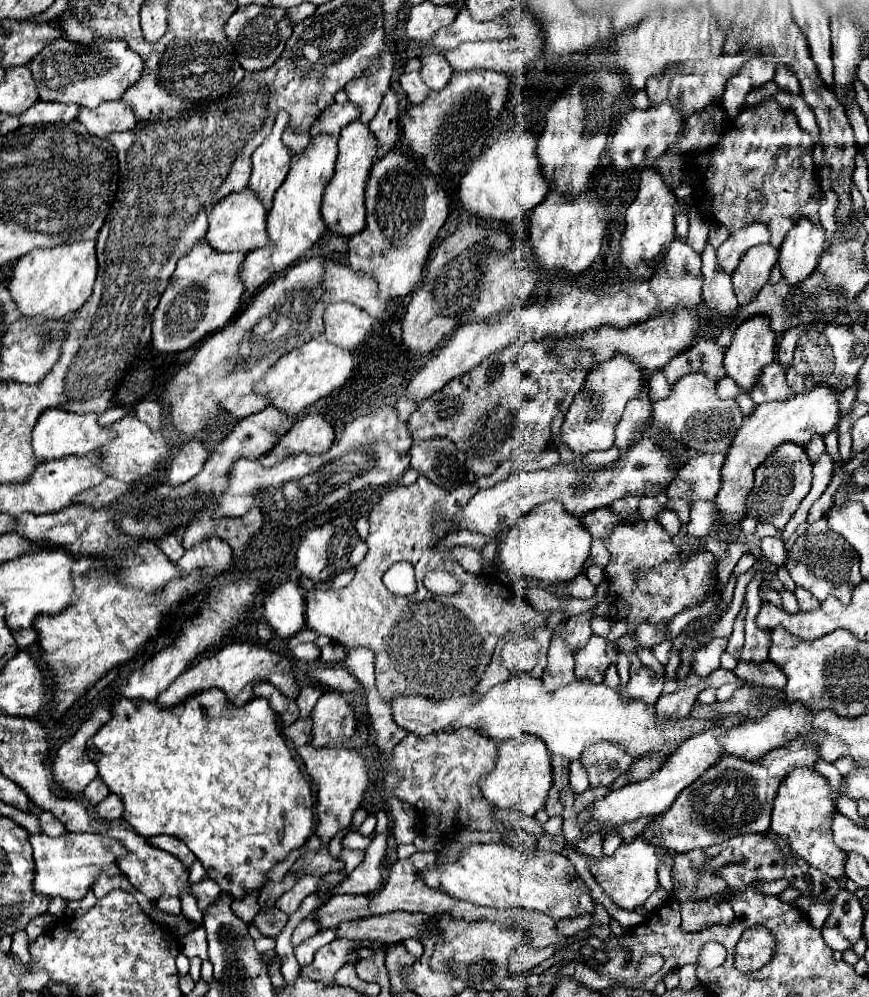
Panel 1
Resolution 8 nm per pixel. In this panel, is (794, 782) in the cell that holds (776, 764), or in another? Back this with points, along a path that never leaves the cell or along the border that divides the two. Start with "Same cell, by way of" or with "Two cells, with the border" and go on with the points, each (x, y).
Two cells, with the border (769, 831), (773, 801), (775, 800), (776, 792), (778, 786), (781, 784), (781, 781), (790, 772), (793, 772), (793, 769), (808, 766), (814, 768)

